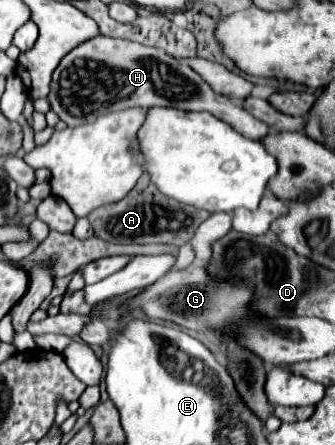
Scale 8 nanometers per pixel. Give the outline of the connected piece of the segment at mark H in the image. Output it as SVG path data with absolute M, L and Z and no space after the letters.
M102 34L76 46L62 58L52 74L48 100L52 110L60 116L59 119L52 110L45 115L50 127L55 127L60 120L64 120L68 126L80 126L92 122L102 112L122 110L130 106L166 106L186 112L206 110L220 120L232 124L240 134L252 140L260 140L270 132L264 122L256 120L244 106L236 104L232 98L214 92L208 82L198 76L198 72L188 68L188 64L180 62L178 58L166 54L160 48L144 46L132 40L116 40Z

